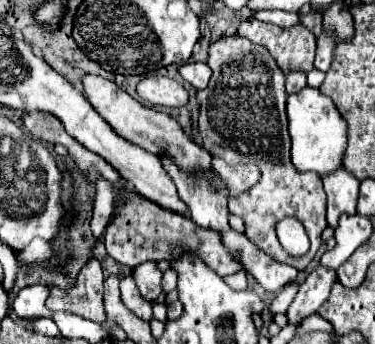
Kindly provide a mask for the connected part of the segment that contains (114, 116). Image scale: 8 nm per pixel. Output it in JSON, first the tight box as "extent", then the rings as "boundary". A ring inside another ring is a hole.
{"extent":[83,74,213,174],"boundary":[[[85,74],[83,76],[83,94],[89,100],[89,104],[95,108],[95,112],[99,112],[99,116],[125,140],[133,142],[135,146],[155,154],[157,158],[171,158],[183,172],[187,174],[197,174],[197,170],[201,168],[203,172],[211,170],[211,160],[213,156],[201,148],[199,144],[195,144],[177,124],[175,118],[171,118],[169,114],[155,110],[155,108],[147,108],[141,102],[137,102],[135,98],[131,98],[123,88],[119,88],[113,80],[107,80],[103,76],[93,76],[93,74]]]}

